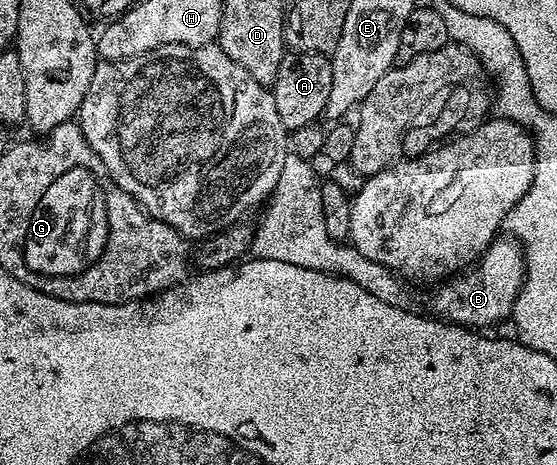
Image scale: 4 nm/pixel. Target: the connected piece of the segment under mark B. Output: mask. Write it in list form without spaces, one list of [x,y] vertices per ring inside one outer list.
[[[510,237],[496,238],[479,258],[474,269],[440,282],[431,295],[431,307],[438,318],[468,329],[491,329],[508,318],[523,288],[525,264],[518,243]]]

